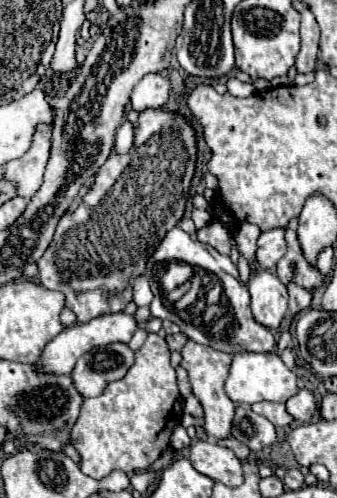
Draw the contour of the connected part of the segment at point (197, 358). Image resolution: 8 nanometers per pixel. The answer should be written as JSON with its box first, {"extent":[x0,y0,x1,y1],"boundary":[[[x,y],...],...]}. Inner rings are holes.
{"extent":[181,340,235,440],"boundary":[[[187,340],[187,346],[183,348],[183,360],[181,366],[189,372],[189,382],[193,388],[193,394],[197,396],[197,400],[203,404],[205,410],[205,434],[209,438],[215,440],[223,440],[231,436],[231,424],[233,424],[233,416],[235,416],[235,406],[231,402],[231,398],[225,394],[225,380],[229,376],[229,368],[231,368],[231,354],[225,352],[217,352],[209,346],[201,346],[193,340]]]}

